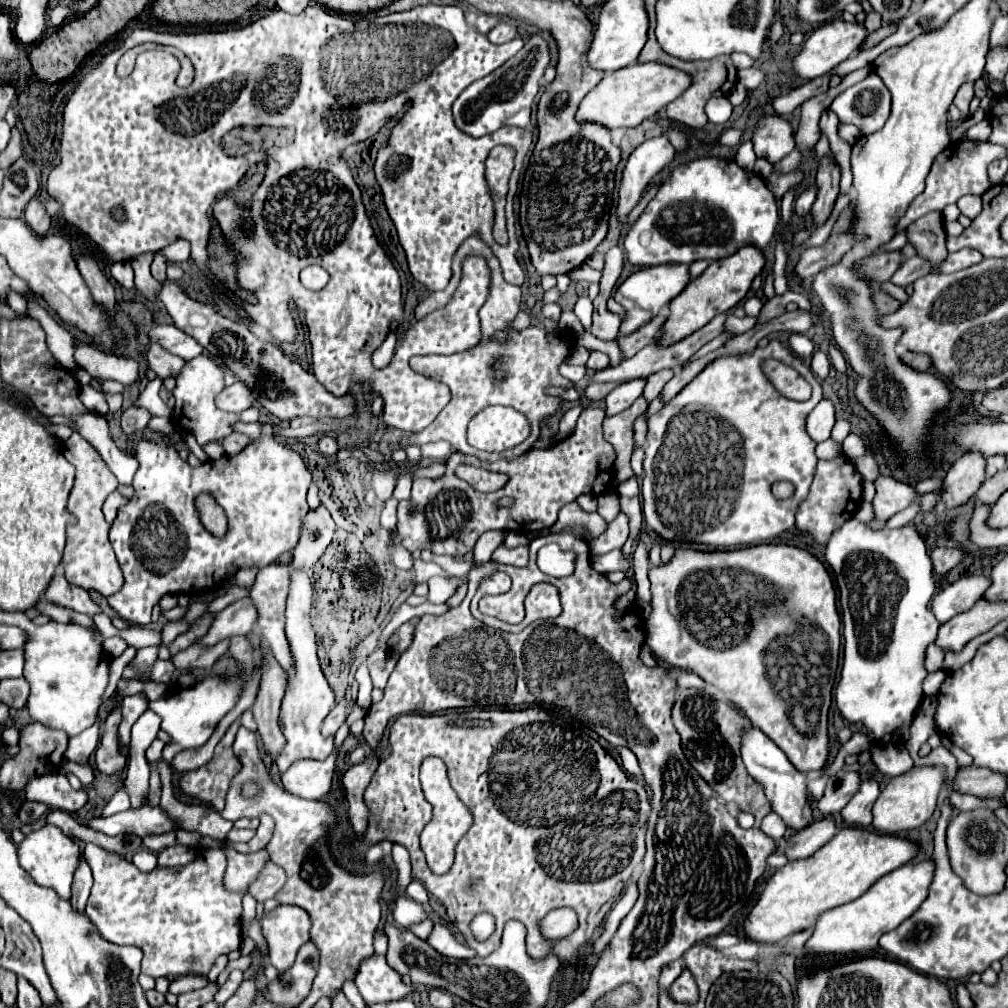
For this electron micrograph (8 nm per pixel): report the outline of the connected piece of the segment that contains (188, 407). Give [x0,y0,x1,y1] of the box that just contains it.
[172,354,240,446]

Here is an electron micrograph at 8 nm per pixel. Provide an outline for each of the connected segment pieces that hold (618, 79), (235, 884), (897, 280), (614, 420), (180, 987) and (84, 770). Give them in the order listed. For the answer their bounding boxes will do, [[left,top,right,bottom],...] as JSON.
[[576,62,690,130],[224,848,270,892],[890,256,930,286],[604,396,648,482],[168,974,208,994],[60,762,94,786]]

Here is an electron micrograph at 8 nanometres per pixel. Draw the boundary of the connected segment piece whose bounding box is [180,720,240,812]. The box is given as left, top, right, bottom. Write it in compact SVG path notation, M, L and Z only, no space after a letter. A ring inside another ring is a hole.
M238 720L232 722L232 726L226 730L224 738L216 746L212 760L204 764L204 768L186 772L180 778L180 788L185 794L212 804L218 812L224 810L230 782L236 772L240 772L240 760L236 760L232 752L232 742L238 726Z

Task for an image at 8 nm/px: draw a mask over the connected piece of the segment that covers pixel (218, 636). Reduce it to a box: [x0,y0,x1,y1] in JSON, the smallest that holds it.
[196,598,256,646]

